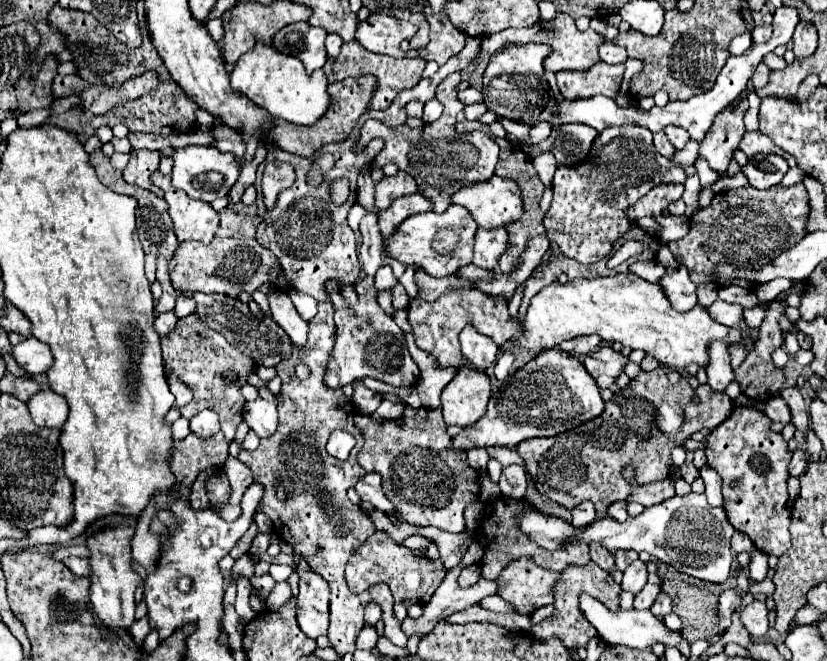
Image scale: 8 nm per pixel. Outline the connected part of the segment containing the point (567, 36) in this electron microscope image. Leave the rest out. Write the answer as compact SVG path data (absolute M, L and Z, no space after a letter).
M556 14L552 20L540 20L538 22L538 32L532 36L532 42L544 42L552 46L552 54L544 58L544 68L550 72L560 72L560 70L588 70L592 64L600 60L598 56L598 46L602 44L602 38L594 30L578 32L574 26L574 20L568 14Z

